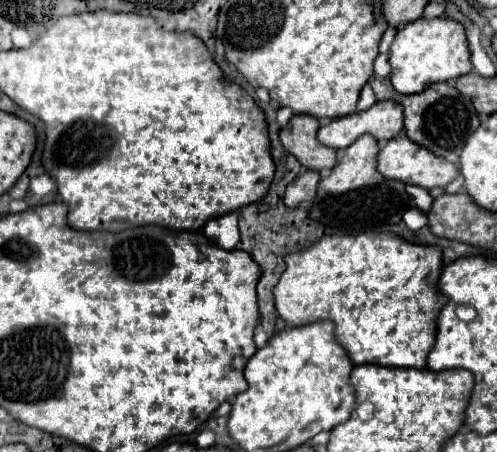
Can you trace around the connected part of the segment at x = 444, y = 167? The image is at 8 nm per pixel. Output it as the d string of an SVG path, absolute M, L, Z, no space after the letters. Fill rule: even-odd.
M402 135L402 137L394 137L382 145L382 149L378 153L378 173L392 181L402 181L406 185L434 189L434 187L446 187L450 181L454 181L458 177L458 167L442 157L436 157L434 153L428 153L428 149L408 141L408 137Z

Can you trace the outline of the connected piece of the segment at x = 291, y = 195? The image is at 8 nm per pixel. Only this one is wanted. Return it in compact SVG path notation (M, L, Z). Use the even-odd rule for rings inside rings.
M304 171L300 177L296 177L284 193L284 205L286 207L298 207L304 201L312 201L316 195L320 175L316 171Z

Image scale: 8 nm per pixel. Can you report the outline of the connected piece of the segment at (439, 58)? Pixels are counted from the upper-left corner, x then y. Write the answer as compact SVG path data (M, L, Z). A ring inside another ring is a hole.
M416 19L398 29L390 45L388 63L392 67L392 87L402 95L420 93L434 83L454 81L472 69L464 27L452 19Z

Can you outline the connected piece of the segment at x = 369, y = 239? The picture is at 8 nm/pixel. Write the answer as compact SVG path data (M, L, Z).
M340 233L340 235L324 235L314 245L300 249L296 253L288 253L284 257L284 261L286 261L286 271L282 273L278 285L272 289L272 295L274 295L274 305L276 305L278 315L290 327L302 327L302 325L310 325L316 321L332 321L336 327L336 341L340 341L340 345L346 349L350 361L354 365L374 363L374 365L382 365L382 367L414 367L414 369L426 367L426 355L434 347L434 339L436 339L434 317L440 311L440 307L444 305L444 297L440 295L440 299L438 299L438 291L436 291L436 283L438 283L438 277L442 271L442 253L438 247L412 245L412 243L404 241L402 237L398 237L396 233L358 233L358 235Z

